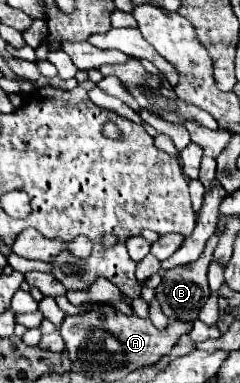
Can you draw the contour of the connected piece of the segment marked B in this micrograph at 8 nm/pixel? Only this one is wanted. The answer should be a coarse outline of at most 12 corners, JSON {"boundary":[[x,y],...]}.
{"boundary":[[214,233],[198,261],[168,269],[156,301],[170,321],[198,319],[208,299]]}

